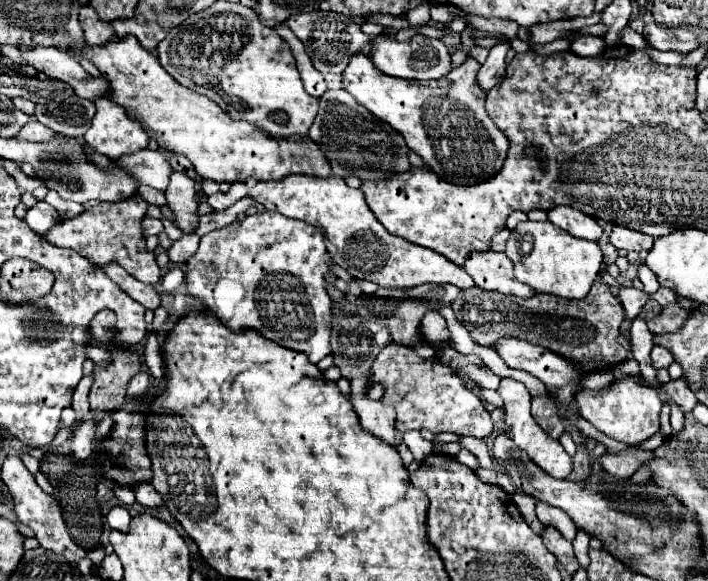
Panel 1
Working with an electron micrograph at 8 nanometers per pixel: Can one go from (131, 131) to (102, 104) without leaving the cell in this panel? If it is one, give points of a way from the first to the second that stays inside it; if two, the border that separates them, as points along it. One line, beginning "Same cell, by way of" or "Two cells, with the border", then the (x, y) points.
Same cell, by way of (120, 127)

